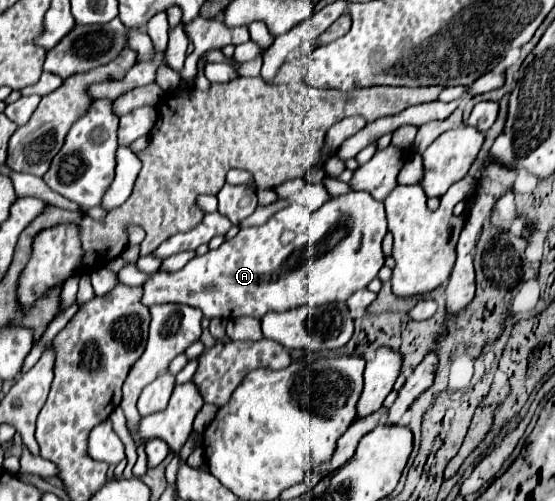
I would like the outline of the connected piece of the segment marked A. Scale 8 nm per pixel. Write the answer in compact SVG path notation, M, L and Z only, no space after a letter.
M353 191L329 199L321 209L309 213L303 205L289 205L269 217L267 223L241 229L233 239L223 241L215 251L193 257L181 271L155 273L143 285L143 303L185 303L203 311L205 317L255 317L261 319L269 311L289 311L301 305L317 307L331 301L347 301L355 291L365 289L383 267L381 241L387 233L383 203L365 191Z

